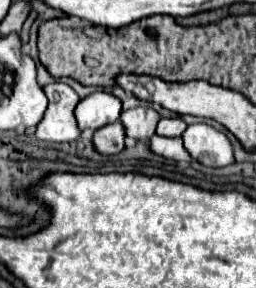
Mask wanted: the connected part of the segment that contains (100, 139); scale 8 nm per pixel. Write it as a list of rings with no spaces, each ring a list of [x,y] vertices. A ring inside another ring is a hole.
[[[120,121],[108,123],[94,131],[94,149],[102,155],[116,155],[124,149],[124,127]]]

